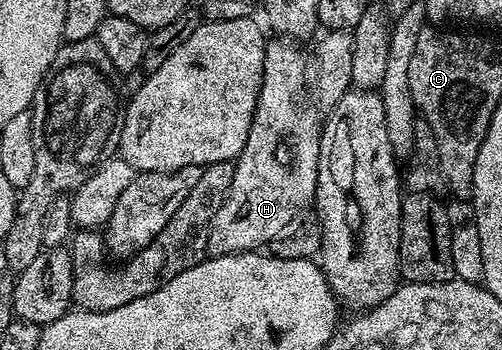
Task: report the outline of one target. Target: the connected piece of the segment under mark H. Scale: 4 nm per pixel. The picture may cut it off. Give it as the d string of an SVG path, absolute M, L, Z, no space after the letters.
M269 39L265 42L263 79L257 106L253 112L251 131L247 135L243 151L233 166L229 194L225 196L225 202L219 207L213 222L209 224L205 248L208 256L222 257L232 253L252 253L260 250L268 246L271 239L275 239L275 234L287 224L288 220L314 204L317 196L322 122L319 117L317 121L318 110L307 100L307 57L297 49L300 48L288 39Z

